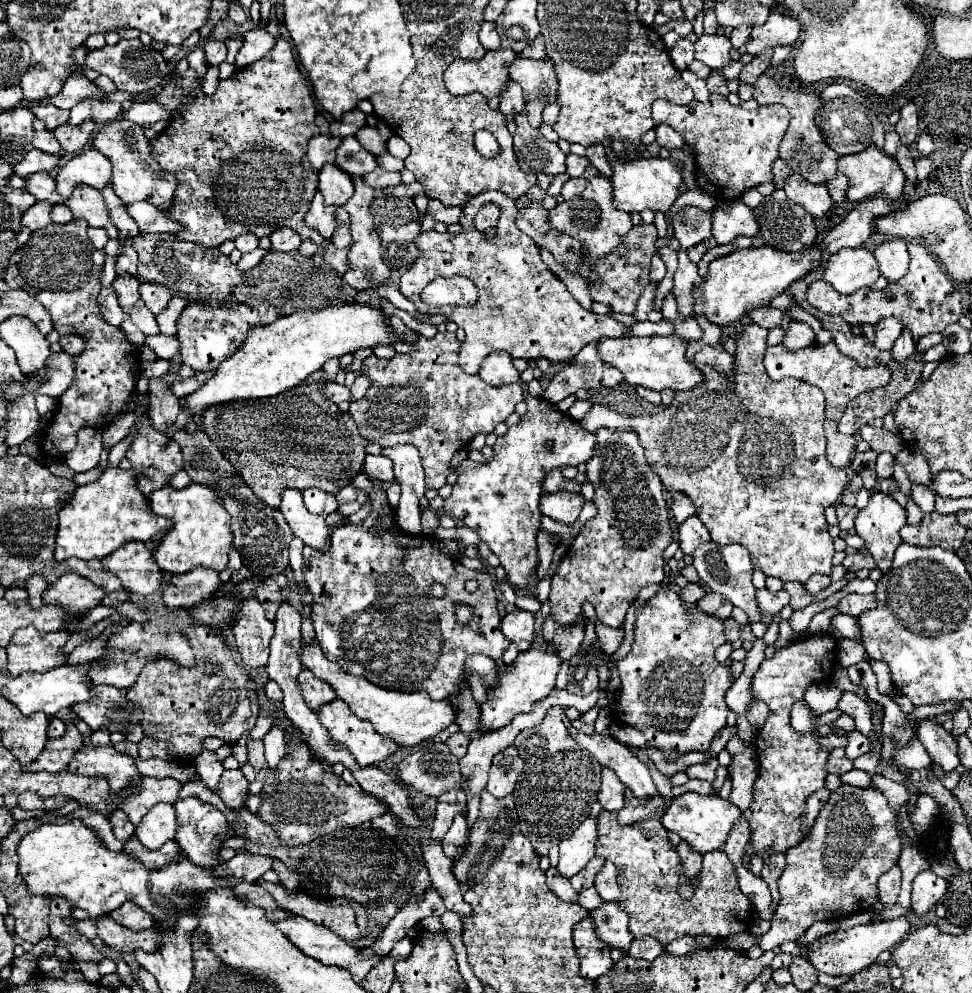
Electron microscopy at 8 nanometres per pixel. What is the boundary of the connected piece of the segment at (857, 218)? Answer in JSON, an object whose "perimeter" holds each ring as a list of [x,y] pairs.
{"perimeter":[[[882,196],[860,202],[834,230],[826,232],[824,244],[828,252],[836,254],[840,248],[860,248],[872,234],[872,220],[890,212],[892,206]]]}

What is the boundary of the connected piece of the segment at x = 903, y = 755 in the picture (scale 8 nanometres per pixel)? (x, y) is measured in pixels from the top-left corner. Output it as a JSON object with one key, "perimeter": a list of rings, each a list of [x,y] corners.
{"perimeter":[[[912,740],[904,750],[894,754],[894,760],[898,766],[908,768],[908,770],[922,770],[932,766],[932,760],[928,758],[928,752],[924,750],[924,746],[918,740]]]}

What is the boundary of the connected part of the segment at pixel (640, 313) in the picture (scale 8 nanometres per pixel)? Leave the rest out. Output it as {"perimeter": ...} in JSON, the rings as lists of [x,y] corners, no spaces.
{"perimeter":[[[650,282],[644,292],[640,294],[638,298],[638,304],[636,304],[636,310],[634,310],[634,316],[636,320],[646,320],[646,314],[654,308],[654,300],[656,300],[656,282]]]}

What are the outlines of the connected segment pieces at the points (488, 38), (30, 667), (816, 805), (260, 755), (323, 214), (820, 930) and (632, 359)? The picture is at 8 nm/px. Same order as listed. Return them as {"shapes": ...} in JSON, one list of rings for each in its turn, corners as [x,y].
{"shapes":[[[[484,22],[480,26],[480,42],[486,50],[496,50],[500,48],[500,38],[498,38],[498,32],[496,32],[496,26],[492,22]]],[[[34,626],[16,630],[6,654],[8,654],[8,674],[18,676],[22,672],[48,672],[56,666],[66,664],[66,656],[58,650],[66,644],[70,632],[52,632],[40,636]]],[[[822,788],[822,790],[814,792],[814,794],[808,798],[808,802],[806,802],[806,812],[804,812],[804,826],[806,826],[806,828],[812,828],[818,812],[820,812],[822,806],[828,802],[830,794],[832,794],[832,792],[830,792],[828,788]]],[[[248,740],[248,764],[254,770],[260,770],[264,764],[264,746],[262,740]]],[[[316,192],[312,204],[310,204],[310,210],[306,212],[306,224],[320,232],[322,236],[326,236],[326,240],[330,240],[330,236],[334,234],[334,230],[338,228],[336,224],[336,218],[334,218],[334,210],[336,206],[326,206],[322,202],[322,194]]],[[[830,920],[830,922],[816,922],[816,924],[812,924],[806,932],[804,932],[804,944],[810,944],[810,942],[814,942],[816,938],[820,938],[820,936],[826,936],[826,934],[830,934],[830,932],[834,932],[836,930],[836,922],[834,920]]],[[[650,336],[650,338],[600,338],[598,354],[602,362],[612,364],[624,374],[624,380],[632,386],[644,386],[662,392],[664,388],[672,390],[690,390],[702,382],[702,374],[686,360],[686,342],[682,338],[670,336]]]]}

